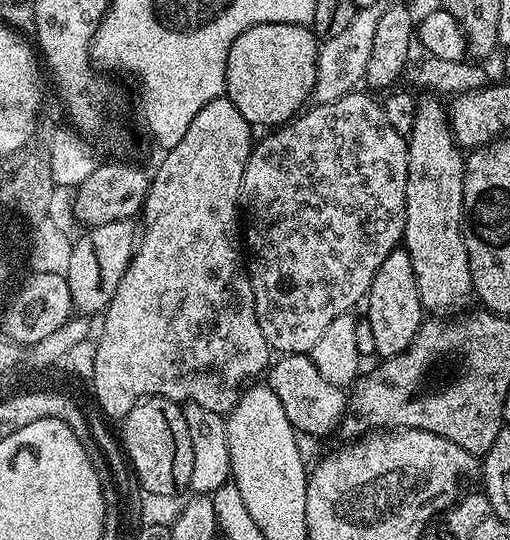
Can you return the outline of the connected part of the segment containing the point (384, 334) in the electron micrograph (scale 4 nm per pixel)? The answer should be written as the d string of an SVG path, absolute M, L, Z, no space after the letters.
M394 248L385 258L385 262L381 262L381 270L377 270L365 297L366 308L365 319L373 330L376 347L374 355L386 358L405 351L425 319L425 309L417 290L417 278L413 274L413 262L406 248Z

